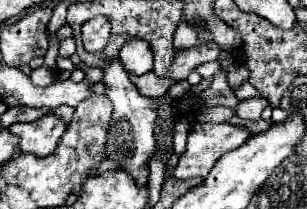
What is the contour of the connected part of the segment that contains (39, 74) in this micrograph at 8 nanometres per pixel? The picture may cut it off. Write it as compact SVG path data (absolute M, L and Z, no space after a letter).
M39 67L39 69L35 69L33 73L31 73L31 81L35 83L35 85L39 85L39 87L45 87L45 85L51 85L51 83L55 83L57 81L57 75L55 75L55 71L51 69L51 67Z

